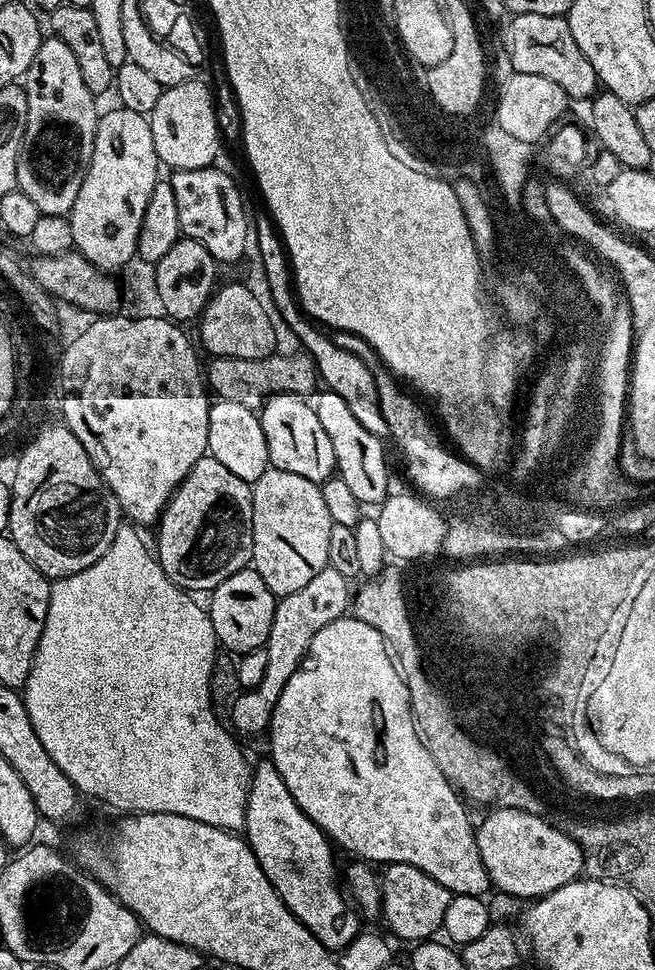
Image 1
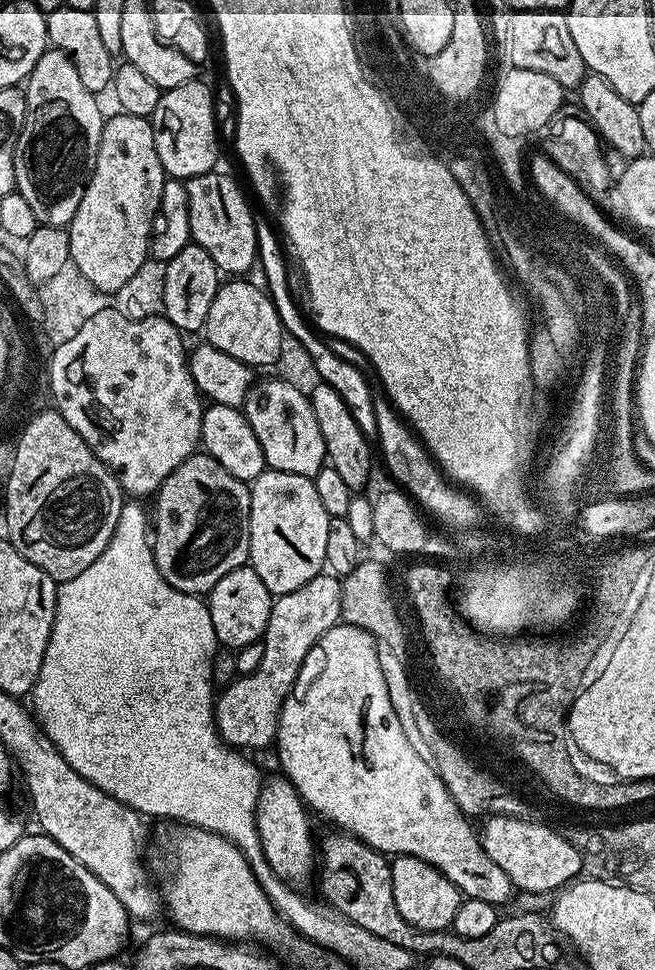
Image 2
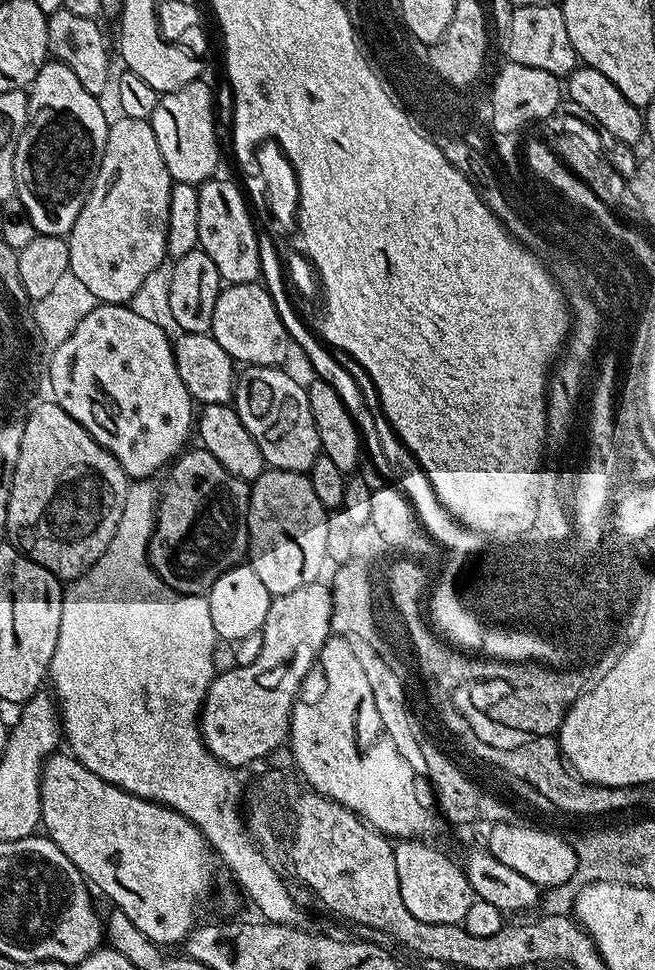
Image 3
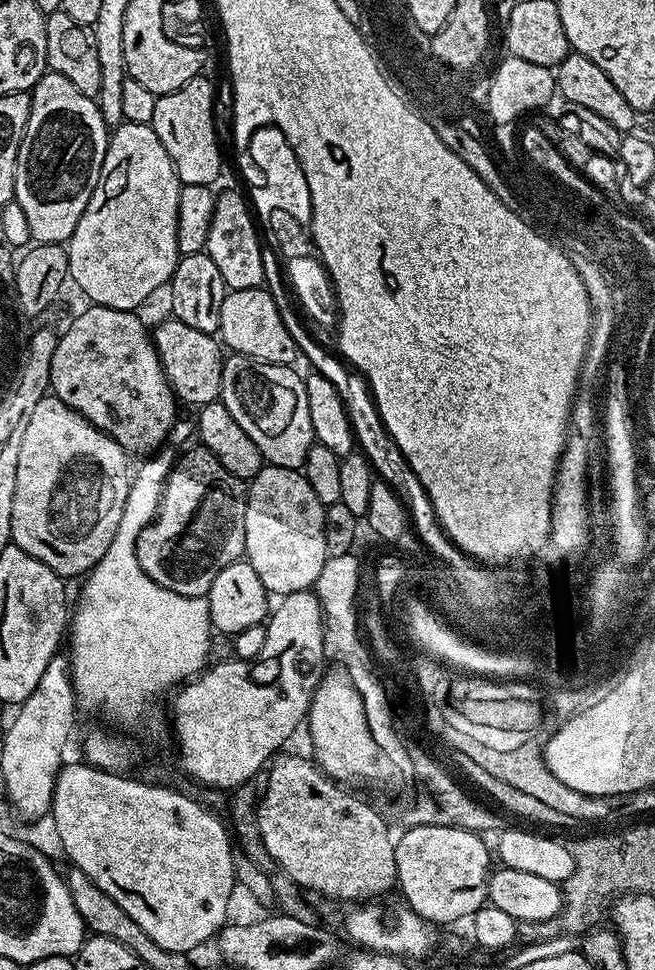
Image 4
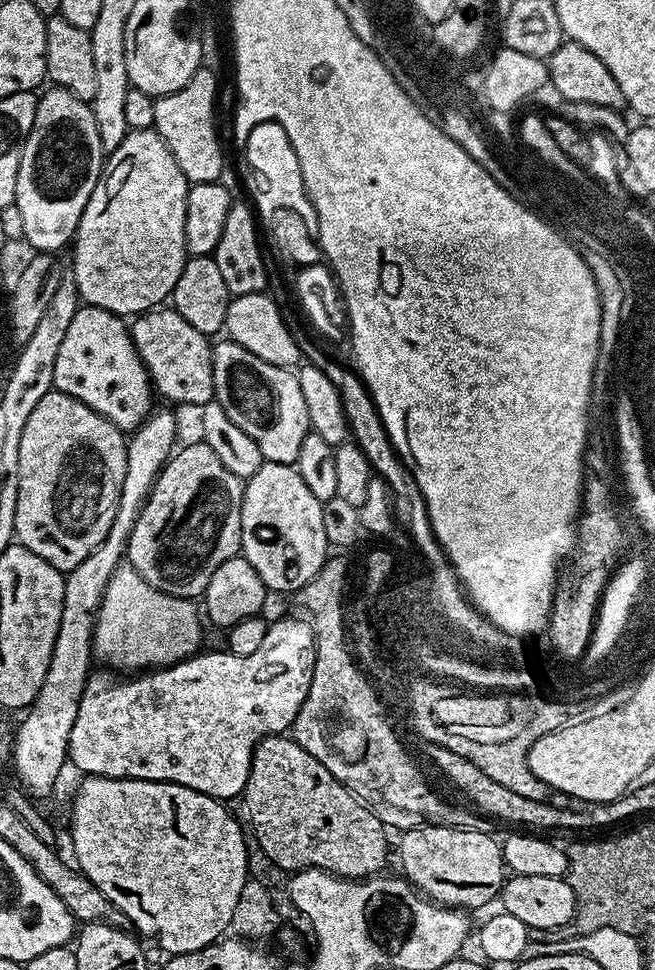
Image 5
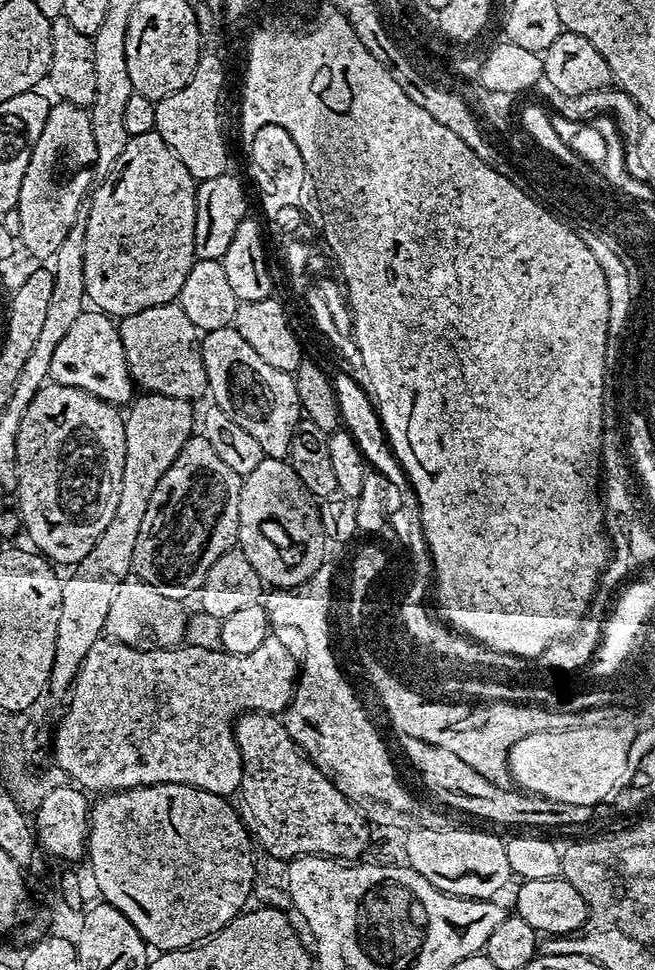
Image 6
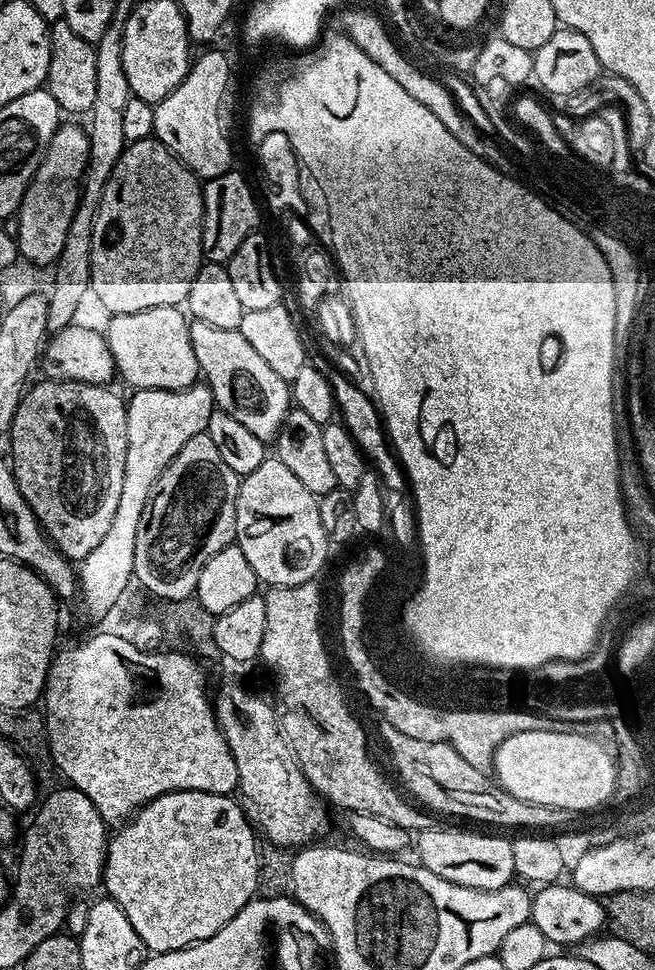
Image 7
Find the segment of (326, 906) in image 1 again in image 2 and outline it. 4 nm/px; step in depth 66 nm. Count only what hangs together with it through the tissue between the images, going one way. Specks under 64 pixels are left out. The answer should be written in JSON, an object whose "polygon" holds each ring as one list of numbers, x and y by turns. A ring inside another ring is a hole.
{"polygon":[[277,774,261,783,260,797,256,803,256,830,262,854,270,870,274,870,280,880,297,890,303,889,303,884,311,876,313,879,318,868,318,844,315,839,312,841,312,824,308,816,309,809,287,776]]}

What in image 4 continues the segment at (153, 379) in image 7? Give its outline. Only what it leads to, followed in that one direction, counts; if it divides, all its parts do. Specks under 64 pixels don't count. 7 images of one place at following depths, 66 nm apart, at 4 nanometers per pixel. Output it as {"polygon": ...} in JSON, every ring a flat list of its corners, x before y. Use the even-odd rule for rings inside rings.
{"polygon":[[167,318,151,333,152,343,164,367,168,384,175,392,177,401,195,406,215,404,220,398,222,382,222,366,226,356,222,344,215,335,194,330,194,326,186,326,186,322,175,318]]}

